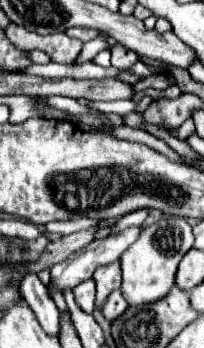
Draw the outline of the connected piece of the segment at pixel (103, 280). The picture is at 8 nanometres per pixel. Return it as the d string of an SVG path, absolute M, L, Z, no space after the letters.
M117 261L117 263L109 263L109 267L97 267L93 279L97 283L95 307L101 309L103 301L107 299L107 295L121 287L121 263Z

